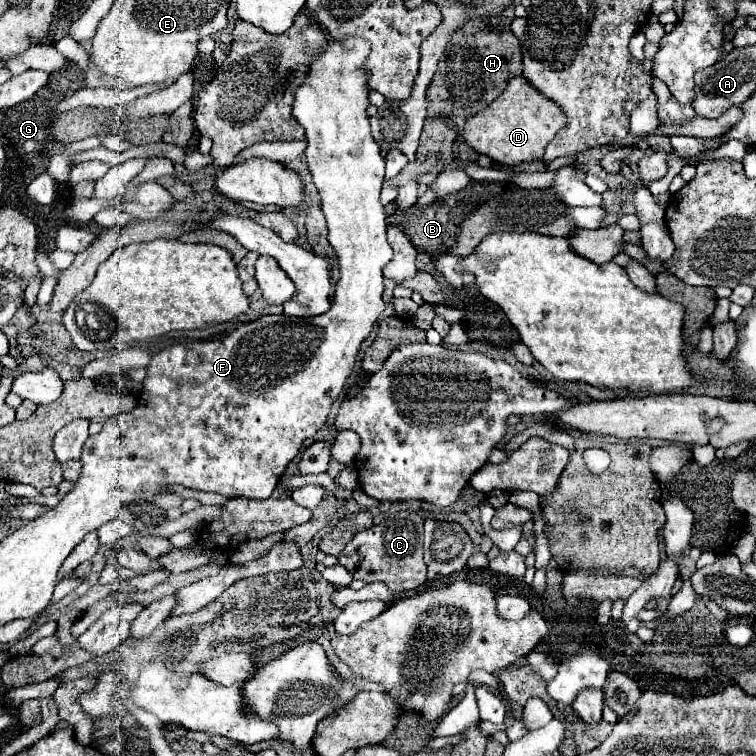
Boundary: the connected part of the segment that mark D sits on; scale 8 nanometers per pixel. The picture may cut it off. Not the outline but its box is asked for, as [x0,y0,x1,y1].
[465,75,567,165]

